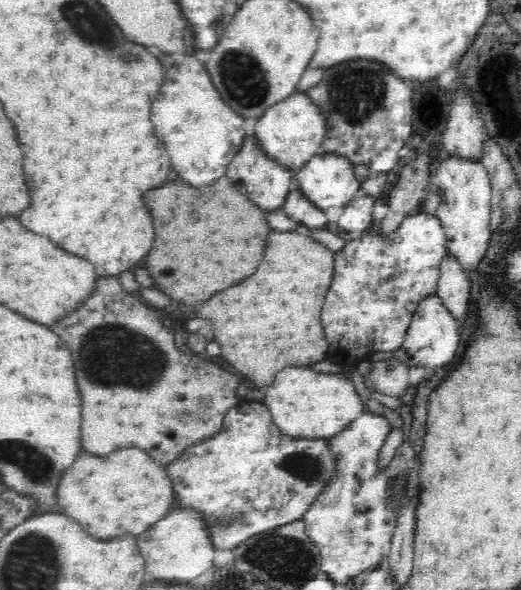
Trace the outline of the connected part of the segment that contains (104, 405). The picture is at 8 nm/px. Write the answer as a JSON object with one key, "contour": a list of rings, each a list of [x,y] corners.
{"contour":[[[117,279],[96,280],[87,296],[78,302],[72,309],[65,310],[50,325],[51,330],[67,345],[74,357],[74,367],[76,367],[76,387],[80,395],[80,445],[84,451],[96,453],[96,455],[106,455],[112,449],[122,449],[122,447],[136,447],[144,449],[148,455],[154,457],[154,461],[167,464],[172,458],[180,455],[186,447],[194,445],[201,438],[210,436],[220,430],[222,421],[228,410],[235,406],[238,401],[236,388],[237,378],[229,372],[220,369],[212,362],[206,362],[198,355],[187,355],[181,352],[174,344],[174,335],[162,324],[163,311],[155,309],[136,294],[130,294],[122,289]]]}

